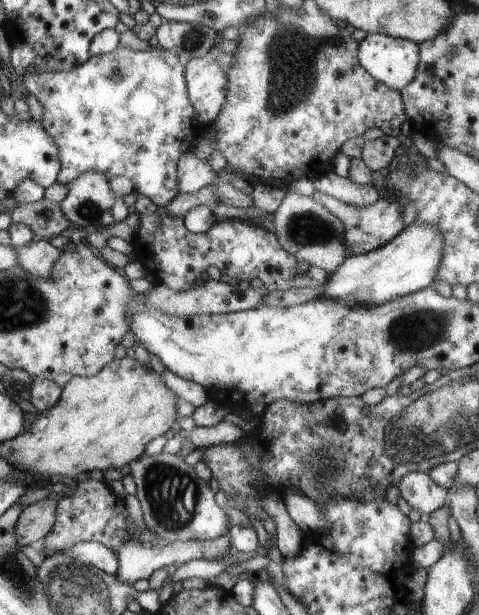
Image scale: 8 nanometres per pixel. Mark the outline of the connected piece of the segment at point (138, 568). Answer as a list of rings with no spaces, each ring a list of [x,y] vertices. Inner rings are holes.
[[[225,532],[223,536],[214,538],[213,540],[207,541],[181,541],[170,543],[165,546],[131,546],[131,543],[125,542],[116,555],[118,558],[119,568],[115,572],[115,578],[121,580],[123,584],[133,585],[137,580],[151,578],[151,575],[160,568],[167,568],[168,566],[187,564],[190,560],[208,560],[212,561],[225,554],[225,552],[231,552],[233,544],[231,544],[230,532]]]

